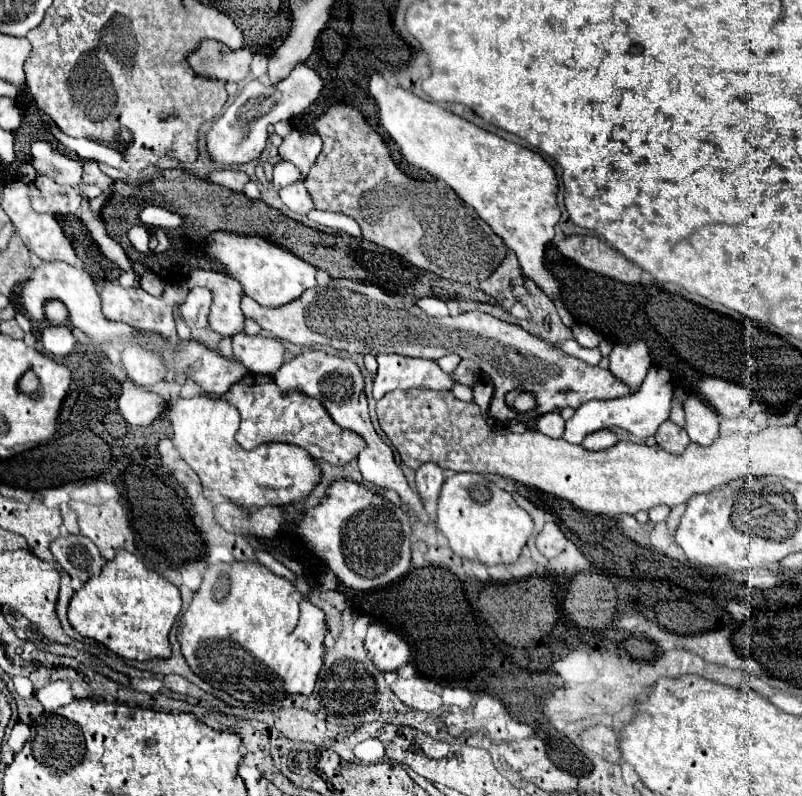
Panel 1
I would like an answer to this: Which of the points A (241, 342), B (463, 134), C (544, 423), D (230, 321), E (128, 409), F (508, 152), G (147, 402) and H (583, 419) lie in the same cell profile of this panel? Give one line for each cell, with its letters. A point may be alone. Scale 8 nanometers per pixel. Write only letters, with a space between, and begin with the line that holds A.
A
B F
C
D
E G
H

